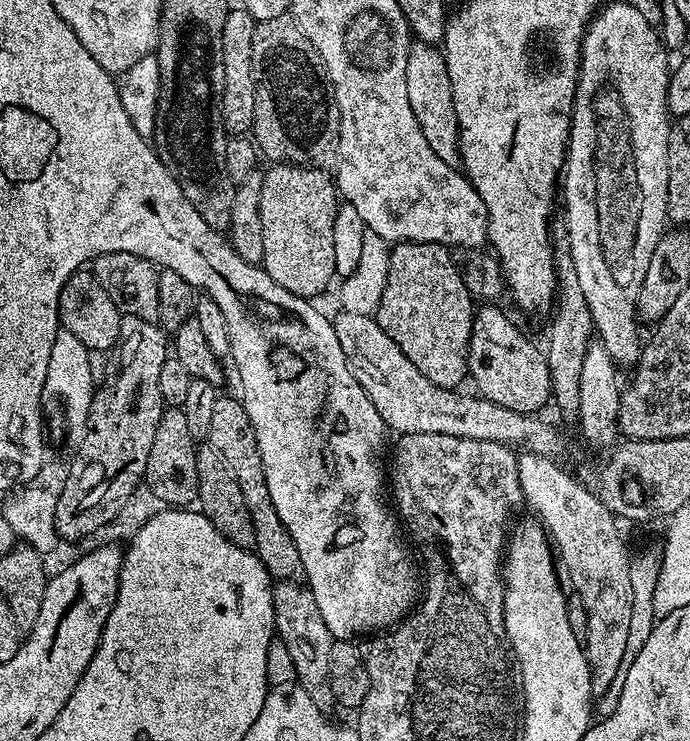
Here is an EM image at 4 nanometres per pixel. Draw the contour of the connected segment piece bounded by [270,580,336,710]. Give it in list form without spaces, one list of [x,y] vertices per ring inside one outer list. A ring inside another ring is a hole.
[[[279,581],[271,589],[270,602],[274,606],[275,635],[280,637],[290,650],[291,661],[296,671],[295,683],[310,694],[314,706],[328,710],[336,704],[330,686],[330,646],[333,637],[326,630],[326,622],[322,622],[322,613],[318,610],[318,602],[314,602],[314,594],[304,584]]]

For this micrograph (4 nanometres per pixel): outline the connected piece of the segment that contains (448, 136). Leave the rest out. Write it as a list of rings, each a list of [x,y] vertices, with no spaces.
[[[416,42],[409,47],[406,58],[406,95],[410,98],[410,110],[418,118],[422,138],[430,145],[430,150],[446,162],[446,166],[459,169],[460,127],[458,114],[454,110],[454,94],[450,90],[450,74],[446,70],[443,51],[439,47]]]

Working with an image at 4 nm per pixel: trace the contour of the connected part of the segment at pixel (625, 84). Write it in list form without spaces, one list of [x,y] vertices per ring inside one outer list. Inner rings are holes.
[[[627,2],[620,4],[605,3],[604,7],[592,17],[588,29],[584,32],[584,41],[580,44],[580,77],[576,79],[576,97],[572,103],[572,125],[568,131],[568,154],[564,161],[562,173],[562,204],[565,212],[563,219],[567,223],[570,242],[570,254],[573,256],[574,267],[578,272],[579,285],[582,286],[583,297],[590,310],[592,327],[598,337],[598,343],[604,347],[606,354],[621,365],[635,365],[640,356],[641,338],[636,337],[636,303],[642,288],[642,278],[646,278],[646,266],[650,266],[650,254],[654,254],[654,246],[658,246],[660,235],[666,231],[666,213],[668,211],[668,136],[664,128],[670,123],[668,111],[668,77],[670,63],[668,52],[660,41],[657,29],[634,6]]]

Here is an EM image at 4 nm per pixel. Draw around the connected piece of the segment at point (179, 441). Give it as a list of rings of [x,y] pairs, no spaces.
[[[165,407],[160,413],[158,430],[154,430],[154,442],[150,446],[150,454],[146,458],[146,470],[143,483],[148,484],[148,492],[156,500],[161,500],[164,506],[192,506],[197,503],[198,466],[196,465],[197,441],[192,439],[186,424],[186,414],[182,408]]]

